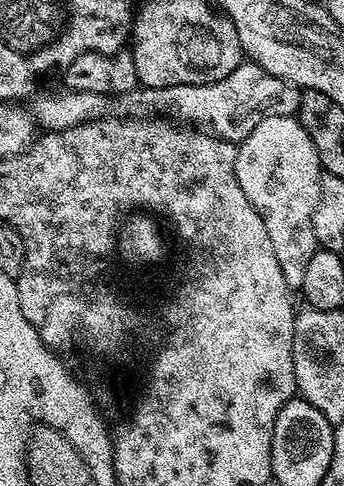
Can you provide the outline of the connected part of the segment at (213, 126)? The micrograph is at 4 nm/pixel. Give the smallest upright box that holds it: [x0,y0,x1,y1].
[31,63,301,143]

